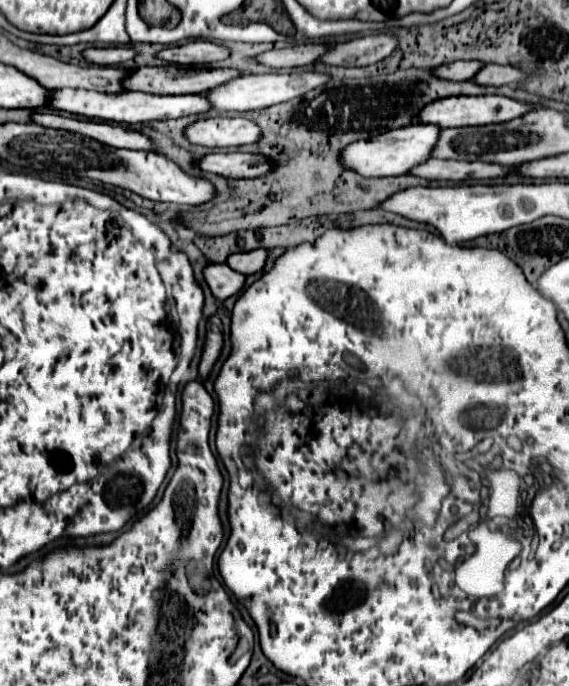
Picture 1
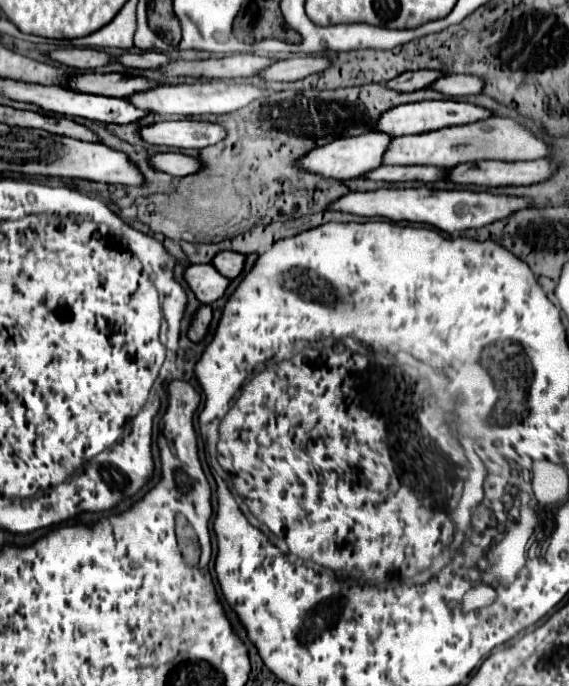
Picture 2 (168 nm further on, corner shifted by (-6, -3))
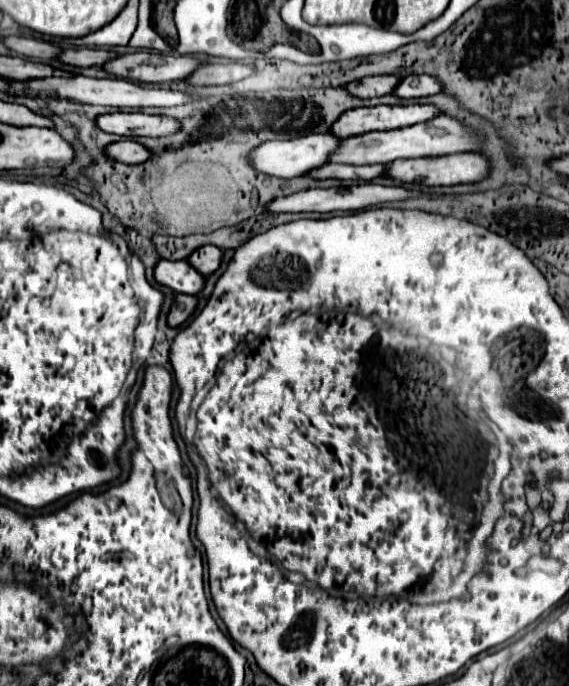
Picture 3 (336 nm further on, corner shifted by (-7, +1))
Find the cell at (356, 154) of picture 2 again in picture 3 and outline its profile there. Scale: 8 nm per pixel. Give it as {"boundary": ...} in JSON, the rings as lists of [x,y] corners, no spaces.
{"boundary":[[[306,134],[304,138],[292,138],[292,140],[272,140],[256,146],[252,154],[248,154],[248,162],[252,162],[252,168],[256,172],[276,176],[276,178],[294,178],[302,176],[304,172],[318,168],[328,162],[328,156],[338,148],[340,140],[332,134]]]}

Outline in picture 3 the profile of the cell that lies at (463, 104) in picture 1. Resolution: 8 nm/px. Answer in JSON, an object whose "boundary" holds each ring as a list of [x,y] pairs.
{"boundary":[[[420,104],[356,108],[356,110],[346,110],[336,120],[336,126],[332,126],[330,134],[336,134],[336,138],[348,138],[372,130],[394,130],[394,128],[412,126],[416,122],[430,120],[438,114],[440,112],[434,106],[420,106]]]}

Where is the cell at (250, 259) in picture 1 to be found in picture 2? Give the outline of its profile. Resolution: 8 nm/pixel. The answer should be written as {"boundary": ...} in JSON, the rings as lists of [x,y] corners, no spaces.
{"boundary":[[[221,252],[213,258],[213,266],[227,278],[237,278],[243,272],[245,256],[239,252]]]}

